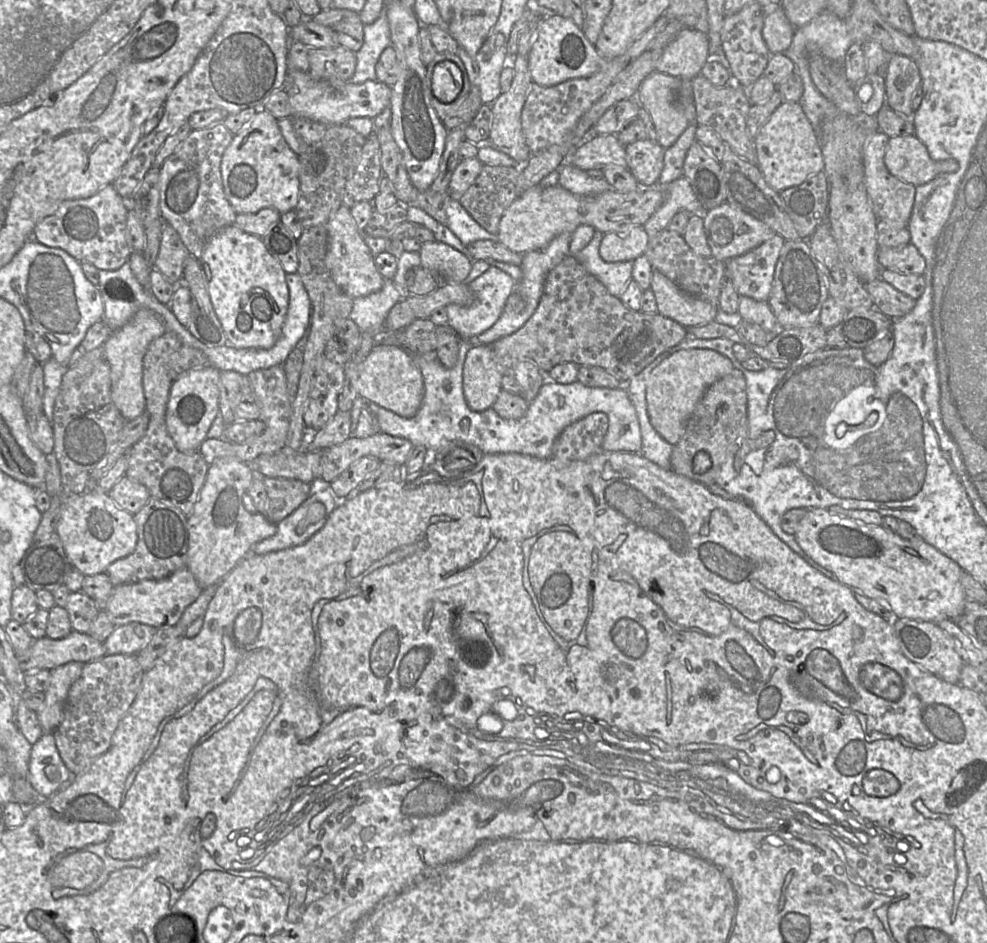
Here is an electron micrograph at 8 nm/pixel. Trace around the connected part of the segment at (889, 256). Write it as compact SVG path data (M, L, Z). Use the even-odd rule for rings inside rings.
M911 243L901 247L880 247L877 260L883 268L904 274L922 274L926 268L925 258Z

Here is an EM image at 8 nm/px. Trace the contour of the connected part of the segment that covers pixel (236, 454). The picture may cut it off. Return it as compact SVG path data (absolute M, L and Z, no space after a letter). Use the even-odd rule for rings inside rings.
M283 365L254 371L248 375L248 378L260 408L260 420L265 425L264 431L257 437L252 437L243 443L232 443L226 439L206 439L200 445L198 452L208 464L211 464L216 459L226 457L234 458L244 463L250 463L261 455L281 452L286 445L290 426L292 400Z

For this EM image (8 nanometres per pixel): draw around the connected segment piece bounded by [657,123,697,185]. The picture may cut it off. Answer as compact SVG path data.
M690 123L677 141L665 148L664 165L657 183L668 185L683 176L683 164L687 151L691 144L696 141L696 127L696 123Z

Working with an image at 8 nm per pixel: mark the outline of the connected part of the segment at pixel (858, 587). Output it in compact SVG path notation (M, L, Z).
M823 508L805 509L807 512L798 523L793 535L804 557L827 577L866 597L875 598L887 604L899 619L909 618L938 624L963 613L968 601L961 583L961 576L965 572L956 562L934 546L923 539L904 539L882 525L866 524L850 517L833 515Z

